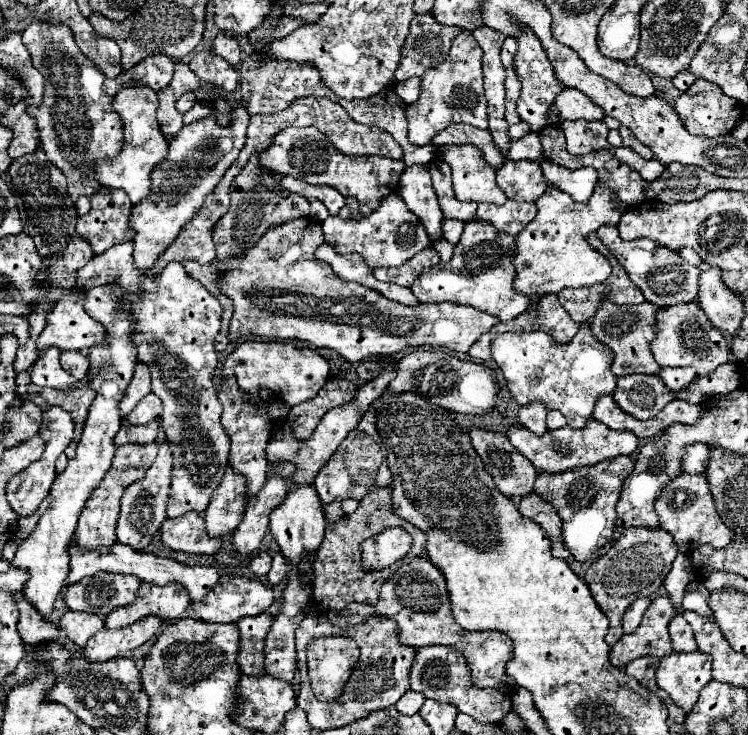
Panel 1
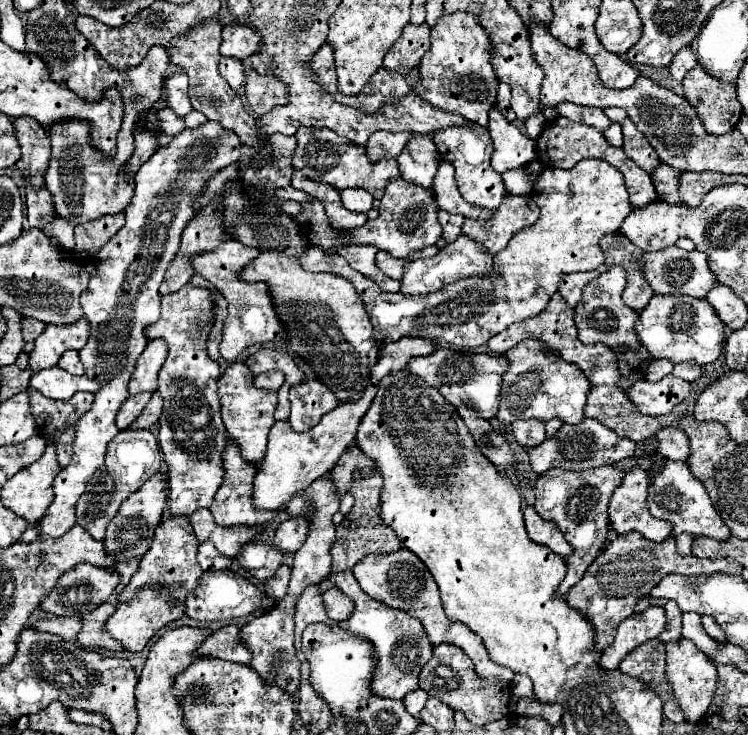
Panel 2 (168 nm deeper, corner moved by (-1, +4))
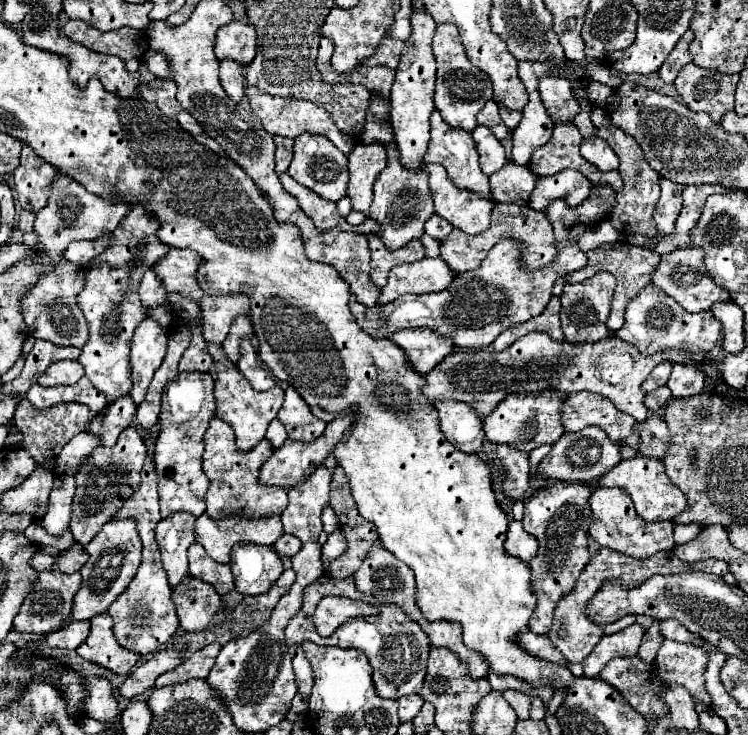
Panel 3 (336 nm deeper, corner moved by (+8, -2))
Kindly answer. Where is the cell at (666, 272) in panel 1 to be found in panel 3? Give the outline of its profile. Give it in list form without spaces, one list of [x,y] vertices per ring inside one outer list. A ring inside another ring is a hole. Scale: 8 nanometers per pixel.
[[[700,247],[678,249],[678,251],[664,255],[652,277],[652,283],[656,287],[660,287],[662,291],[666,291],[676,303],[680,303],[690,313],[700,313],[704,309],[712,309],[712,305],[720,303],[720,301],[732,301],[730,293],[724,287],[716,285],[714,279],[710,279],[708,271],[704,267],[704,251]]]

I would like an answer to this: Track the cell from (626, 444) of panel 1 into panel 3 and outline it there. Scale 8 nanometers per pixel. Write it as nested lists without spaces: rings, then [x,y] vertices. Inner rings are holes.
[[[586,427],[578,433],[564,433],[554,445],[548,457],[542,459],[538,467],[538,475],[560,479],[560,481],[578,481],[578,483],[592,483],[614,465],[620,463],[620,445],[610,441],[608,435],[600,427]]]

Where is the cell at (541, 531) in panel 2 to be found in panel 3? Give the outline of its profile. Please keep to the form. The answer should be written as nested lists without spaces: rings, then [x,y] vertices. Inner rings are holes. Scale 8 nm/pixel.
[[[510,521],[504,551],[508,555],[514,555],[514,557],[522,559],[522,561],[530,561],[534,557],[534,553],[538,551],[538,541],[522,529],[520,521]]]

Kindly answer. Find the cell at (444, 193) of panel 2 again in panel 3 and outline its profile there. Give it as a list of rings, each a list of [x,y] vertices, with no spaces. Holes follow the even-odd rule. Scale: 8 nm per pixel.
[[[426,165],[426,171],[430,173],[430,191],[436,213],[468,235],[486,231],[494,201],[456,187],[442,165]]]

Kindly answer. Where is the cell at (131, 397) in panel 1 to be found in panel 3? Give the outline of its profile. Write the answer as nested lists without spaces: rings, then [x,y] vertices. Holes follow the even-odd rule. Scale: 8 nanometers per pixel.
[[[146,317],[134,331],[132,339],[132,351],[130,351],[130,361],[132,361],[132,391],[130,397],[136,405],[140,405],[146,397],[148,385],[154,377],[154,371],[162,365],[162,359],[166,357],[166,331],[154,323],[154,319]]]

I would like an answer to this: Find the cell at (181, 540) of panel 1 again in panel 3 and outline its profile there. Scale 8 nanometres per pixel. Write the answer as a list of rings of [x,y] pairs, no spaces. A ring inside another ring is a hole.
[[[206,513],[196,519],[196,541],[208,551],[208,555],[218,561],[218,563],[228,563],[230,561],[230,551],[236,543],[254,543],[254,545],[274,545],[280,537],[284,535],[282,531],[282,521],[278,515],[262,517],[262,519],[246,519],[244,515],[228,515],[226,519],[214,521]]]

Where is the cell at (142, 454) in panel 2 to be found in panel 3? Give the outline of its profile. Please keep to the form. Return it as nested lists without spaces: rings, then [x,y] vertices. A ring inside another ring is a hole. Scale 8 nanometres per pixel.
[[[128,427],[120,433],[118,443],[114,447],[96,447],[86,463],[78,467],[76,475],[76,493],[72,503],[72,521],[70,529],[78,543],[86,545],[94,539],[100,527],[114,517],[114,513],[122,507],[122,503],[140,487],[140,471],[146,459],[146,445],[136,431],[136,427]]]

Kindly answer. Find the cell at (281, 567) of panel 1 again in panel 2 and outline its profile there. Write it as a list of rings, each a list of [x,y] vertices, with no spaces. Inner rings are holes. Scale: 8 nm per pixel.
[[[281,565],[277,569],[277,573],[267,579],[265,583],[265,593],[269,597],[275,597],[275,599],[283,599],[285,597],[285,591],[287,591],[287,583],[289,583],[289,575],[291,575],[291,569],[287,565]]]

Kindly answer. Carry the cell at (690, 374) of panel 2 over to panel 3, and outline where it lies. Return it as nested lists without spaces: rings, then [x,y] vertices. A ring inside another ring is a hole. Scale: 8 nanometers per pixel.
[[[674,365],[668,387],[674,397],[698,395],[704,391],[704,375],[692,365]]]

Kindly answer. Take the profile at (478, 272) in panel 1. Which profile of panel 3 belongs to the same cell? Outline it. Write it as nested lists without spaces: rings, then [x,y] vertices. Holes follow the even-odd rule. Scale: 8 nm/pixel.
[[[424,257],[416,263],[406,263],[400,267],[394,267],[390,271],[386,287],[382,287],[378,303],[386,305],[392,303],[394,299],[412,293],[412,295],[422,295],[422,293],[434,293],[446,289],[454,279],[454,271],[446,267],[446,263],[436,257]]]

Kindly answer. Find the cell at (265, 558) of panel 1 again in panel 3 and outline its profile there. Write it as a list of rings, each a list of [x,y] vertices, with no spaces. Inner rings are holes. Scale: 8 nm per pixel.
[[[236,545],[230,561],[236,591],[242,595],[262,595],[282,575],[282,559],[272,547]]]

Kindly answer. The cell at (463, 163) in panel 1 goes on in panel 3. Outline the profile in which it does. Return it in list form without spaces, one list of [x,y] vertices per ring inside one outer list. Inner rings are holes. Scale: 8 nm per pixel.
[[[434,109],[432,117],[430,117],[430,143],[424,155],[424,163],[438,163],[448,171],[448,177],[452,179],[454,185],[458,185],[460,189],[468,189],[480,197],[490,199],[490,185],[488,185],[488,175],[482,173],[480,165],[478,165],[478,153],[476,153],[476,145],[472,141],[472,135],[468,131],[462,129],[452,129],[438,113],[438,109]]]

